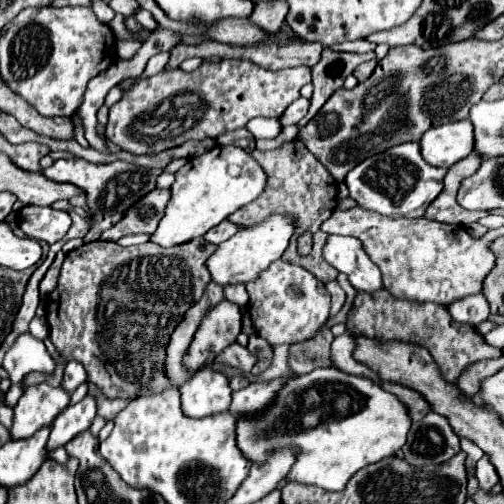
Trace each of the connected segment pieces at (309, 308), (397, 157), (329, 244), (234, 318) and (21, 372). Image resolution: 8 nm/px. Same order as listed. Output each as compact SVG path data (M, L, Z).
M282 259L278 263L272 263L260 279L246 285L250 295L250 317L252 323L270 345L282 345L282 343L300 343L308 337L312 337L322 323L328 319L330 311L330 293L326 291L324 283L316 279L312 273L298 265L290 265Z
M402 143L402 145L396 145L396 147L386 149L384 153L378 153L378 155L372 155L372 157L364 159L358 167L354 167L346 175L346 187L350 191L350 197L362 209L376 211L376 213L386 215L386 217L410 217L410 219L416 219L416 217L422 217L424 211L426 211L426 207L442 193L444 175L446 175L446 169L432 167L432 165L428 165L422 159L418 143Z
M328 235L328 241L324 245L324 259L336 267L336 271L346 273L348 281L360 291L372 293L382 287L380 271L366 255L360 239Z
M228 299L220 301L212 311L202 319L196 337L188 349L186 363L196 369L204 363L210 363L222 353L230 343L236 341L242 331L242 315L238 305Z
M30 333L18 335L18 339L8 349L2 365L8 371L12 383L20 383L22 377L32 371L40 373L54 371L54 359L50 357L46 345L40 339L32 337Z

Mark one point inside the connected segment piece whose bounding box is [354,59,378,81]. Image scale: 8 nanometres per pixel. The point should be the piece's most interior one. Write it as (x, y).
(362, 72)

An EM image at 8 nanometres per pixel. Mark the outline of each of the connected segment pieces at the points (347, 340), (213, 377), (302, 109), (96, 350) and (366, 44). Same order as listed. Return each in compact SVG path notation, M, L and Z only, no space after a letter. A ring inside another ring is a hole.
M344 333L344 335L340 335L340 337L334 337L332 347L330 347L330 361L332 361L332 365L336 365L338 369L348 371L348 373L352 373L352 375L366 375L366 377L370 377L372 381L380 383L378 375L376 375L372 369L368 369L366 365L358 363L358 361L352 357L352 349L354 349L354 337L352 337L350 333Z
M202 369L180 387L182 413L194 419L224 413L230 407L230 395L232 389L222 373Z
M304 97L296 99L294 103L290 103L290 105L286 107L286 111L282 113L282 117L280 117L280 125L282 125L282 127L286 127L286 125L296 125L296 123L306 115L308 105L310 105L310 101L304 99Z
M202 237L188 243L162 249L156 243L144 243L134 247L120 247L110 241L84 243L66 255L58 285L46 297L46 321L50 325L50 341L56 351L68 361L78 361L92 381L108 399L128 399L158 395L164 389L174 387L164 375L166 343L174 327L182 321L182 315L202 297L210 283L206 259L216 251L216 245L206 243Z
M362 39L362 41L350 41L350 43L338 43L338 47L334 47L336 51L354 51L354 53L366 53L366 51L374 51L374 43Z

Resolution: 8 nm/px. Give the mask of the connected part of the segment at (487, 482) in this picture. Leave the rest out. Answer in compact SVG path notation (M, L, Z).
M484 455L478 463L476 463L476 479L478 479L478 485L484 489L484 491L490 491L500 479L498 479L498 473L494 471L494 465L488 461L488 455Z

